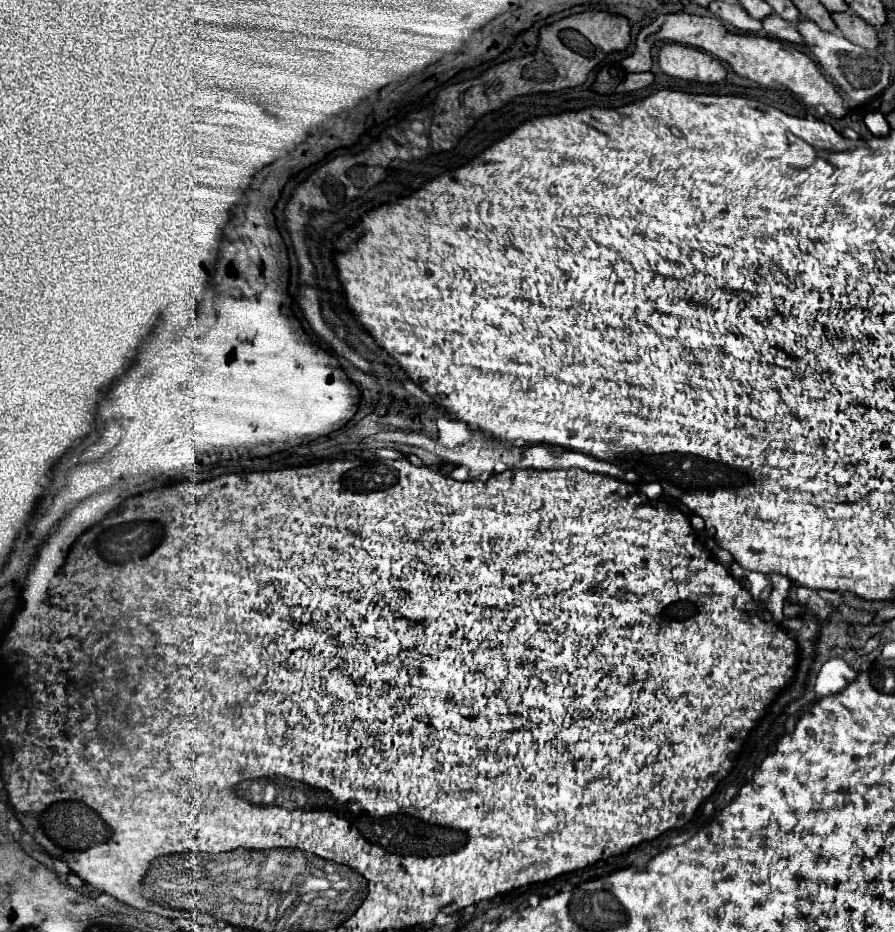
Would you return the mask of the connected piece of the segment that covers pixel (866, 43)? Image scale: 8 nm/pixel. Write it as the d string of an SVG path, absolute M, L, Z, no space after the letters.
M849 12L833 14L833 20L837 22L837 28L843 32L843 36L849 38L853 44L869 48L869 50L879 46L879 36L877 36L875 26L867 24L859 14L855 14L855 22Z

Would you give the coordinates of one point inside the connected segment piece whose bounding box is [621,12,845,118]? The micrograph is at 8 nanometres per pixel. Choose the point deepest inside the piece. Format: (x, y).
(759, 59)

